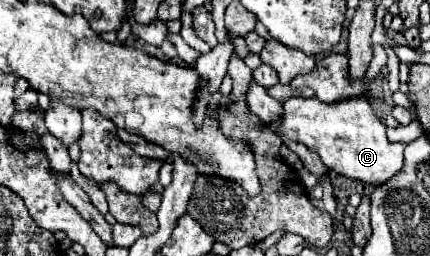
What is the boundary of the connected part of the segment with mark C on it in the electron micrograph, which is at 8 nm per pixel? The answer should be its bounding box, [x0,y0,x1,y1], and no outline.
[269,96,405,186]

